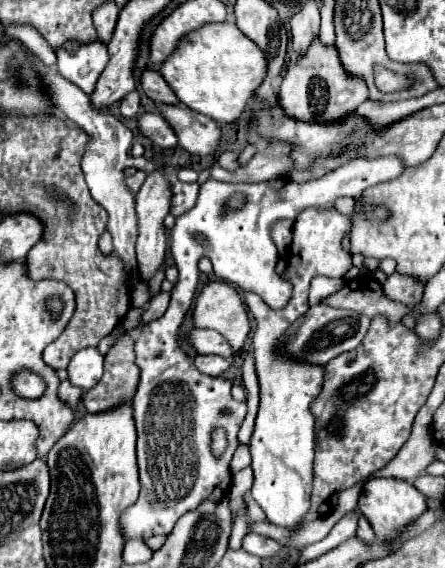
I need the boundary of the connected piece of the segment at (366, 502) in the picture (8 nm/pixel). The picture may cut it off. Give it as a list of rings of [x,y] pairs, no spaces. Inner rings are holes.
[[[372,478],[364,484],[364,490],[358,498],[358,510],[372,524],[376,538],[388,540],[426,510],[426,498],[410,482],[404,482],[400,478]]]

